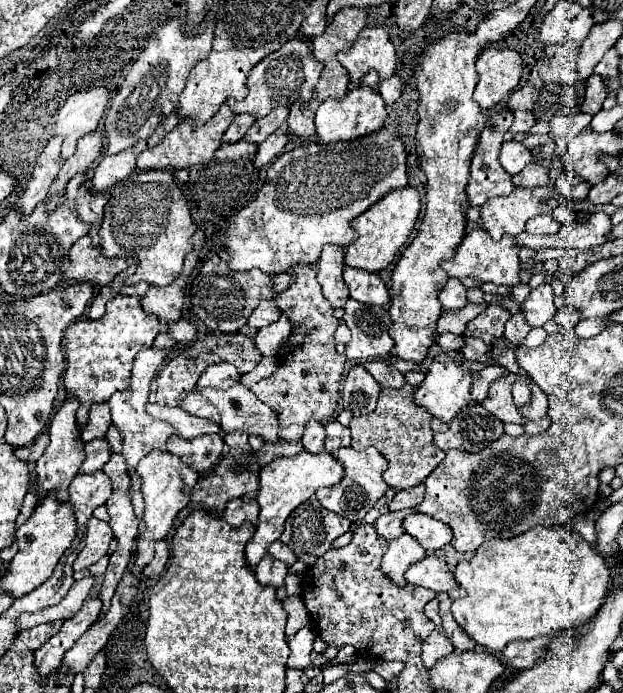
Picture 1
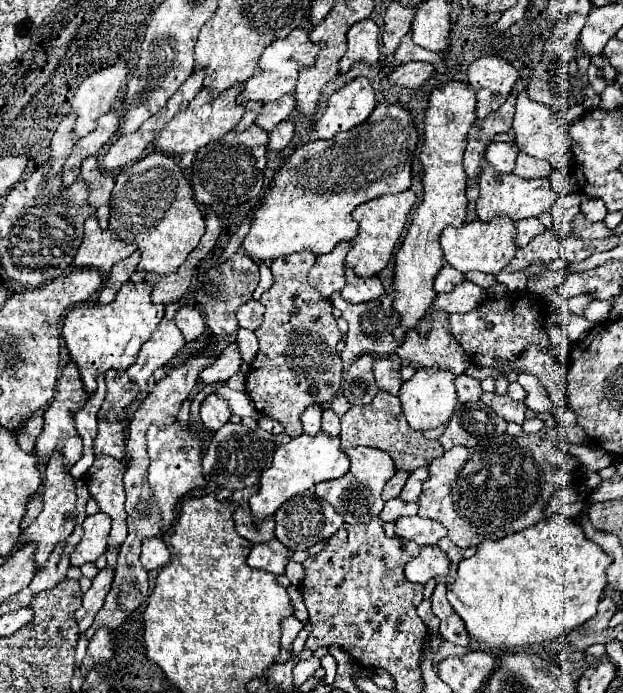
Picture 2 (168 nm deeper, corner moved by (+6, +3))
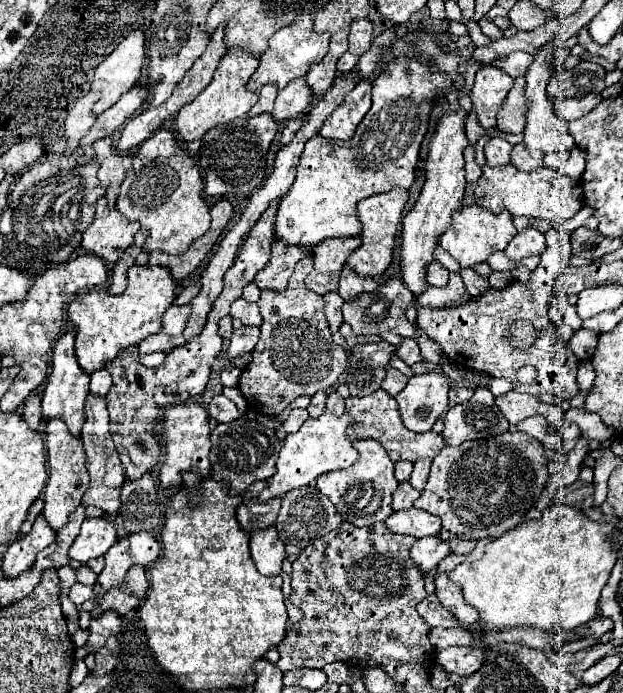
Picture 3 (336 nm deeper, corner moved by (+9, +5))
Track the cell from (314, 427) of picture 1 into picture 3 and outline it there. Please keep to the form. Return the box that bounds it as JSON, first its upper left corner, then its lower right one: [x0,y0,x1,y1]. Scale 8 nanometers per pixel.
[309,392,327,418]

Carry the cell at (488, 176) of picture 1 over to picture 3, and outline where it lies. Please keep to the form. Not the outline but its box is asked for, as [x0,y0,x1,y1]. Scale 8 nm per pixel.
[497,78,529,134]

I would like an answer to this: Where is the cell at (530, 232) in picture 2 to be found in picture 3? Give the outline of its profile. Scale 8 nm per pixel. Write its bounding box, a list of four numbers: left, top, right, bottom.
[503,228,545,262]

